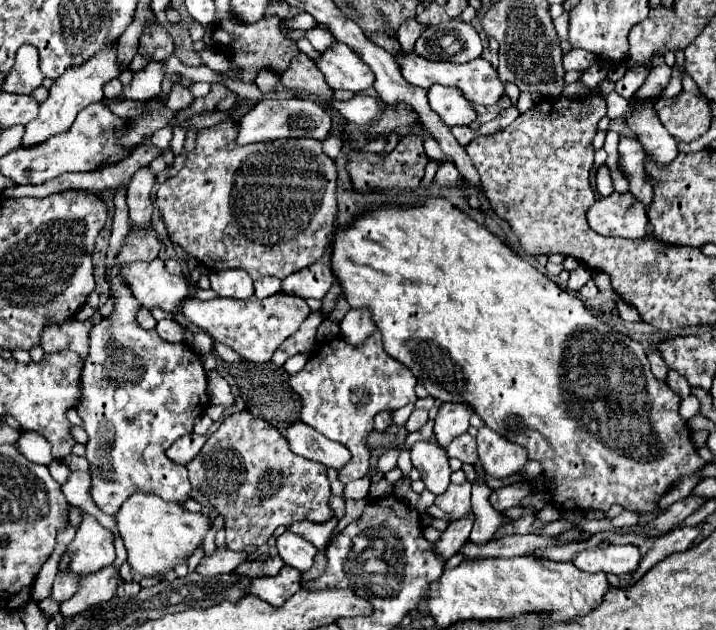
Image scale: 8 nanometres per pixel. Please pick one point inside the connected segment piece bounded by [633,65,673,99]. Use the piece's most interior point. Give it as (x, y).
(658, 79)

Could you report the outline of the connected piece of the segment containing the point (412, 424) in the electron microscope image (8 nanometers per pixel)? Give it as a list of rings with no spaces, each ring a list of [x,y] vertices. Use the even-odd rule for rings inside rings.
[[[415,409],[413,413],[411,413],[411,417],[407,419],[407,431],[419,431],[425,423],[427,423],[427,419],[429,419],[429,415],[427,415],[427,411],[425,409]]]

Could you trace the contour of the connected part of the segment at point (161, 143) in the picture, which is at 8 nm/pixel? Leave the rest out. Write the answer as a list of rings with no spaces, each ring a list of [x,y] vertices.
[[[163,127],[163,129],[159,129],[159,131],[155,131],[153,133],[153,137],[151,137],[151,143],[155,145],[155,147],[159,147],[161,151],[167,151],[167,147],[169,147],[169,143],[171,143],[171,127]]]

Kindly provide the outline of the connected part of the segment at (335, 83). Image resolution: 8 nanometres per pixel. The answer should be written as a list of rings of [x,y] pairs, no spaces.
[[[337,43],[329,51],[321,53],[317,69],[325,75],[333,89],[347,89],[353,93],[363,93],[375,81],[371,69],[351,51],[347,45]]]

